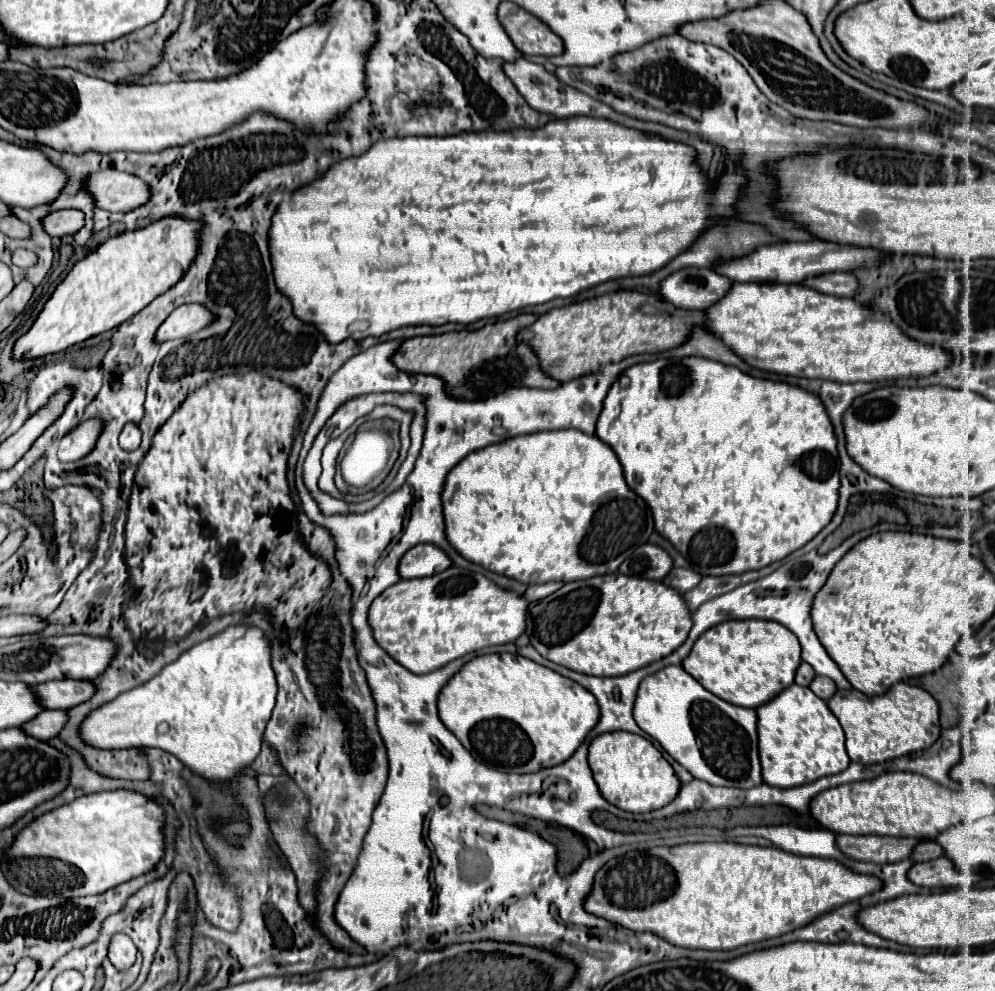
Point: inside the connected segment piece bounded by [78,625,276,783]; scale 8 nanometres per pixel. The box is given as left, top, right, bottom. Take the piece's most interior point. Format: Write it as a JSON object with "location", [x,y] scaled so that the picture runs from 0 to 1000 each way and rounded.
{"location":[218,703]}

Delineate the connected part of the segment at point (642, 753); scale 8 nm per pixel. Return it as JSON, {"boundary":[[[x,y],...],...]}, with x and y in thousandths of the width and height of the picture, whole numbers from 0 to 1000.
{"boundary":[[[613,738],[597,744],[591,754],[591,770],[605,804],[625,818],[651,820],[663,816],[671,812],[683,796],[683,788],[665,760],[645,742],[631,738]]]}

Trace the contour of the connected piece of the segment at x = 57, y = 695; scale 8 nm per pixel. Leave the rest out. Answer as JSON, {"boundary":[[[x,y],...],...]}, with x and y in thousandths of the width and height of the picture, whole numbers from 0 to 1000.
{"boundary":[[[48,687],[32,691],[42,715],[70,715],[88,707],[94,699],[90,687]]]}

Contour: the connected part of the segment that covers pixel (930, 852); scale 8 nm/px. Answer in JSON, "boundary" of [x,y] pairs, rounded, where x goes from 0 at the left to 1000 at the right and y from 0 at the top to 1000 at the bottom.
{"boundary":[[[925,849],[925,851],[919,855],[915,867],[917,867],[919,871],[923,871],[923,869],[937,869],[937,867],[947,865],[947,863],[949,863],[949,859],[947,859],[947,855],[945,855],[941,849]]]}

